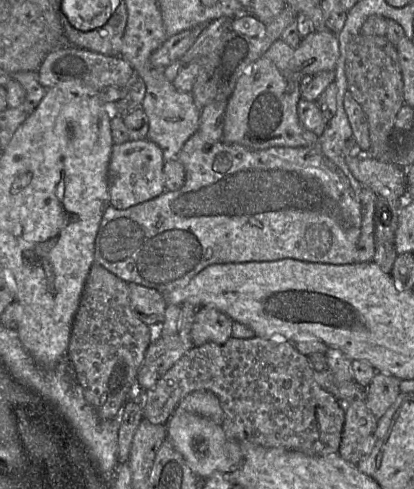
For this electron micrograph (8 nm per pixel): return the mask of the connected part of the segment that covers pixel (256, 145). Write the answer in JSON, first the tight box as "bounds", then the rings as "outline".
{"bounds":[222,31,339,150],"outline":[[[330,31],[311,32],[296,48],[276,40],[238,79],[227,101],[222,140],[253,150],[313,145],[318,136],[303,127],[297,112],[301,82],[305,76],[335,70],[339,54],[337,35]]]}

